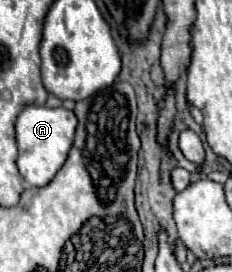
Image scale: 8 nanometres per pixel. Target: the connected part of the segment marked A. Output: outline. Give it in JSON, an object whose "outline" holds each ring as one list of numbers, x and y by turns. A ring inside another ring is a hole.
{"outline":[[28,105,16,121,16,139,18,139,18,169,22,177,36,187,48,185,54,175,64,165,68,151,74,143,76,131,76,115,64,107,44,107,44,105]]}

